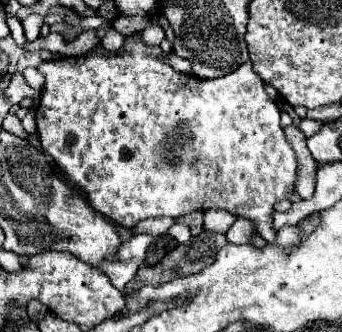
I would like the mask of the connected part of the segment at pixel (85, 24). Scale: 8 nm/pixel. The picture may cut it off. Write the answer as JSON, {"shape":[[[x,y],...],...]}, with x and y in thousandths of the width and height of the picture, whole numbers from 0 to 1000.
{"shape":[[[292,48],[275,51],[246,51],[246,57],[234,66],[237,93],[254,93],[257,87],[284,87],[301,72],[327,75],[333,60],[307,57]]]}

